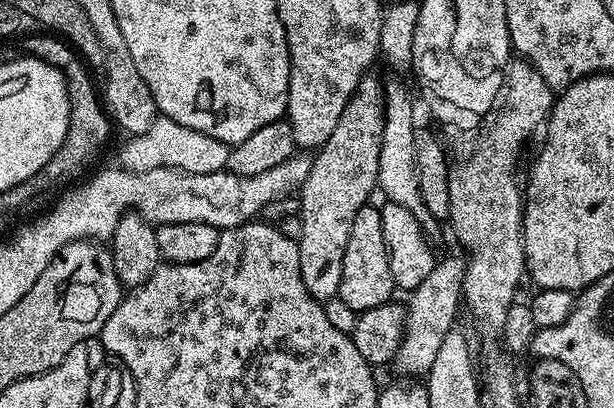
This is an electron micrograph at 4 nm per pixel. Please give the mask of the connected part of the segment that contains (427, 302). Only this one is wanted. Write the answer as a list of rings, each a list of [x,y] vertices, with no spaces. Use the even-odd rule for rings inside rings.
[[[457,253],[451,259],[435,262],[432,273],[417,289],[409,292],[410,303],[406,308],[406,332],[402,338],[400,349],[394,355],[393,370],[399,371],[402,377],[422,377],[427,374],[436,361],[436,353],[440,353],[440,344],[450,331],[455,330],[454,318],[458,315],[458,306],[463,306],[462,286],[466,276],[467,256]]]

